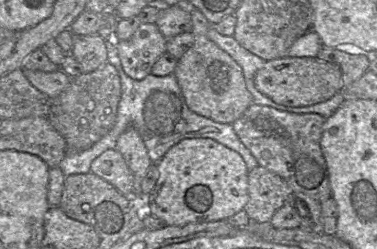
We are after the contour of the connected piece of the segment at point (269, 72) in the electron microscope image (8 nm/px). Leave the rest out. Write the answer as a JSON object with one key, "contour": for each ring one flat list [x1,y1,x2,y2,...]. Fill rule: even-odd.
{"contour":[[287,57,266,61,258,70,255,88,273,102,288,107,304,107,324,102,343,89,341,68,318,57]]}

